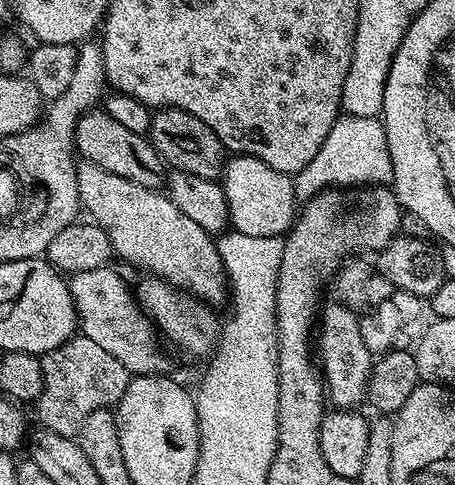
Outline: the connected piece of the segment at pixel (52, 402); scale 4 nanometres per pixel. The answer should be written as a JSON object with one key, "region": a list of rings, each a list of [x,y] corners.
{"region":[[[76,335],[70,337],[61,347],[42,354],[43,394],[39,396],[39,422],[42,428],[57,435],[78,438],[81,423],[93,411],[118,405],[129,374],[109,351],[104,351],[93,339]]]}

